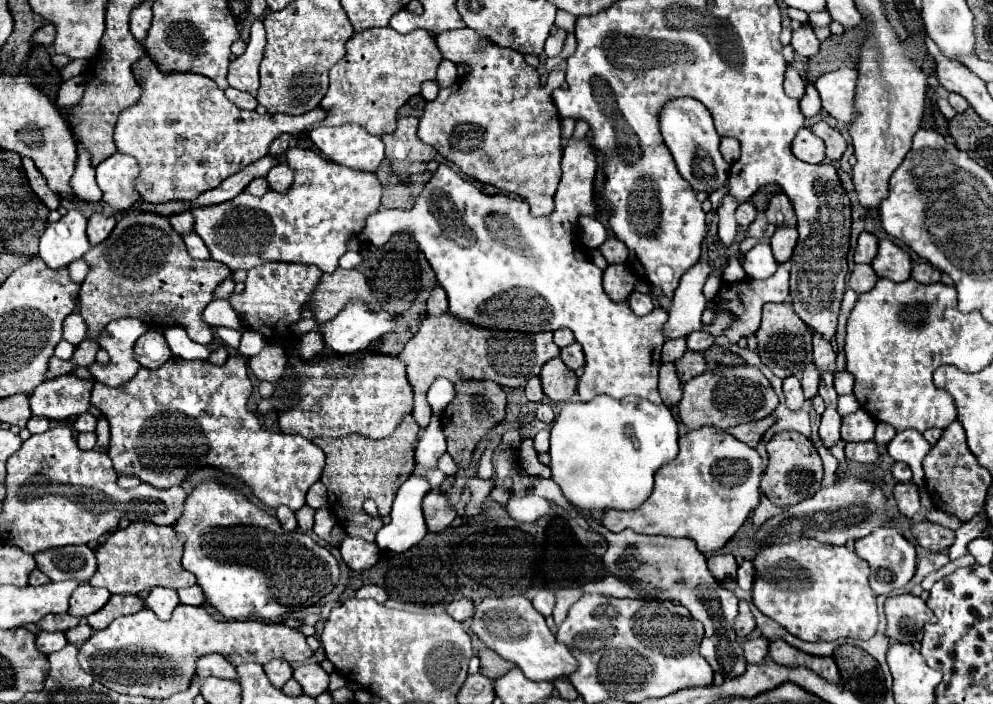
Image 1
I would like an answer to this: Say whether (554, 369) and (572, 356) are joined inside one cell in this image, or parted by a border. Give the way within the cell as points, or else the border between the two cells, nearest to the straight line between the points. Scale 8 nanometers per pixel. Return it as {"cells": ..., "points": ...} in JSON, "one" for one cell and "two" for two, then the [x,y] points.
{"cells":"two","points":[[560,357],[567,368],[579,374]]}

